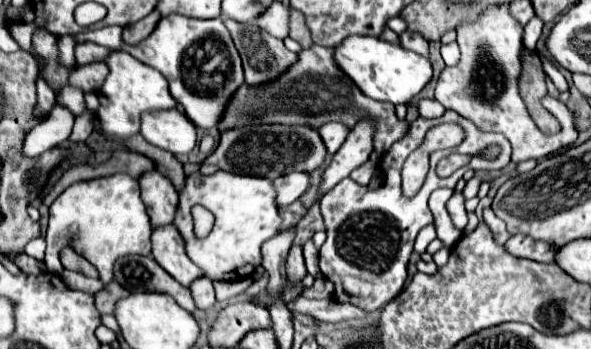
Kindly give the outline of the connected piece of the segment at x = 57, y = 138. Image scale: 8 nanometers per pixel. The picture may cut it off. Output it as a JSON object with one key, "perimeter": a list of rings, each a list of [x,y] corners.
{"perimeter":[[[59,102],[53,106],[49,118],[43,124],[37,124],[27,140],[25,140],[25,148],[23,154],[25,156],[39,156],[41,152],[65,142],[71,134],[73,128],[73,114],[69,112],[69,108],[61,106]]]}

